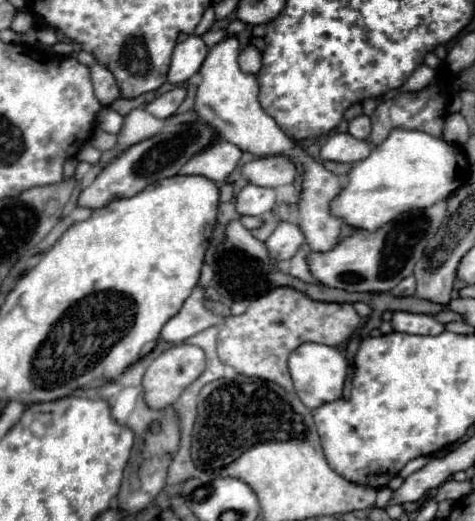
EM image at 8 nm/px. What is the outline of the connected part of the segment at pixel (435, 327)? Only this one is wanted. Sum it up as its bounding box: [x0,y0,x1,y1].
[393,312,445,334]

